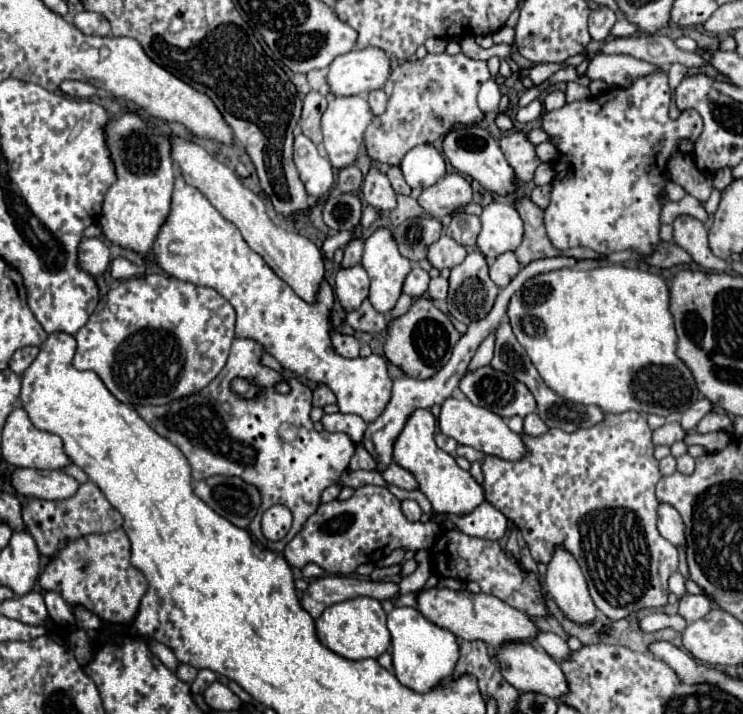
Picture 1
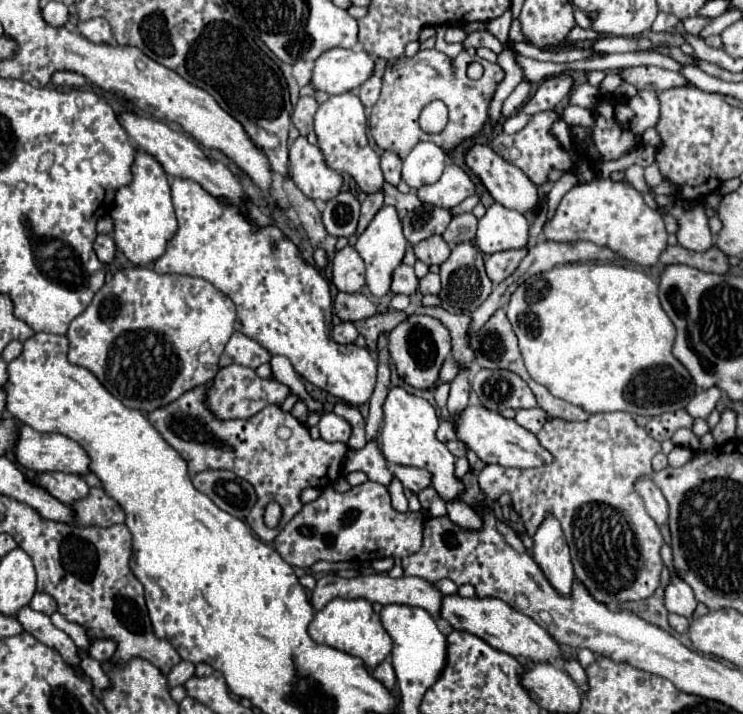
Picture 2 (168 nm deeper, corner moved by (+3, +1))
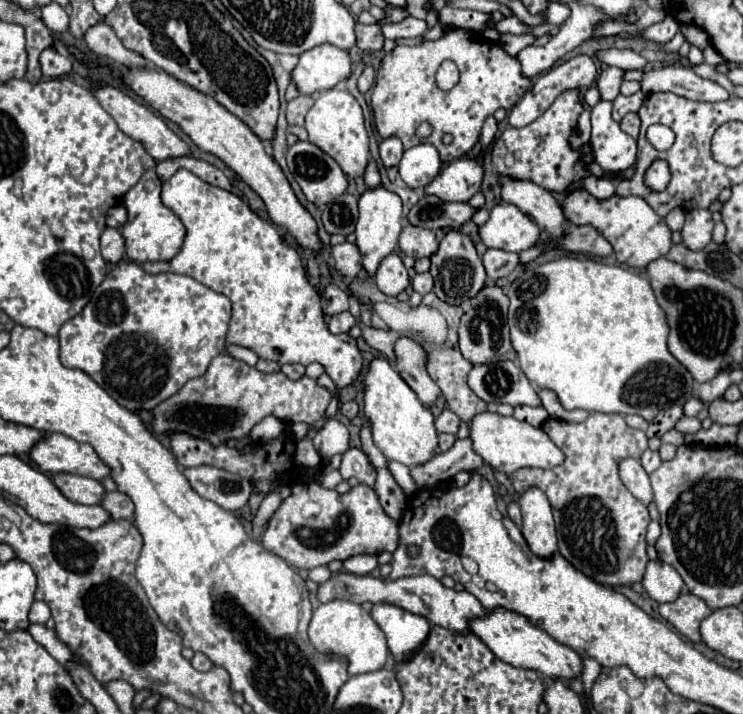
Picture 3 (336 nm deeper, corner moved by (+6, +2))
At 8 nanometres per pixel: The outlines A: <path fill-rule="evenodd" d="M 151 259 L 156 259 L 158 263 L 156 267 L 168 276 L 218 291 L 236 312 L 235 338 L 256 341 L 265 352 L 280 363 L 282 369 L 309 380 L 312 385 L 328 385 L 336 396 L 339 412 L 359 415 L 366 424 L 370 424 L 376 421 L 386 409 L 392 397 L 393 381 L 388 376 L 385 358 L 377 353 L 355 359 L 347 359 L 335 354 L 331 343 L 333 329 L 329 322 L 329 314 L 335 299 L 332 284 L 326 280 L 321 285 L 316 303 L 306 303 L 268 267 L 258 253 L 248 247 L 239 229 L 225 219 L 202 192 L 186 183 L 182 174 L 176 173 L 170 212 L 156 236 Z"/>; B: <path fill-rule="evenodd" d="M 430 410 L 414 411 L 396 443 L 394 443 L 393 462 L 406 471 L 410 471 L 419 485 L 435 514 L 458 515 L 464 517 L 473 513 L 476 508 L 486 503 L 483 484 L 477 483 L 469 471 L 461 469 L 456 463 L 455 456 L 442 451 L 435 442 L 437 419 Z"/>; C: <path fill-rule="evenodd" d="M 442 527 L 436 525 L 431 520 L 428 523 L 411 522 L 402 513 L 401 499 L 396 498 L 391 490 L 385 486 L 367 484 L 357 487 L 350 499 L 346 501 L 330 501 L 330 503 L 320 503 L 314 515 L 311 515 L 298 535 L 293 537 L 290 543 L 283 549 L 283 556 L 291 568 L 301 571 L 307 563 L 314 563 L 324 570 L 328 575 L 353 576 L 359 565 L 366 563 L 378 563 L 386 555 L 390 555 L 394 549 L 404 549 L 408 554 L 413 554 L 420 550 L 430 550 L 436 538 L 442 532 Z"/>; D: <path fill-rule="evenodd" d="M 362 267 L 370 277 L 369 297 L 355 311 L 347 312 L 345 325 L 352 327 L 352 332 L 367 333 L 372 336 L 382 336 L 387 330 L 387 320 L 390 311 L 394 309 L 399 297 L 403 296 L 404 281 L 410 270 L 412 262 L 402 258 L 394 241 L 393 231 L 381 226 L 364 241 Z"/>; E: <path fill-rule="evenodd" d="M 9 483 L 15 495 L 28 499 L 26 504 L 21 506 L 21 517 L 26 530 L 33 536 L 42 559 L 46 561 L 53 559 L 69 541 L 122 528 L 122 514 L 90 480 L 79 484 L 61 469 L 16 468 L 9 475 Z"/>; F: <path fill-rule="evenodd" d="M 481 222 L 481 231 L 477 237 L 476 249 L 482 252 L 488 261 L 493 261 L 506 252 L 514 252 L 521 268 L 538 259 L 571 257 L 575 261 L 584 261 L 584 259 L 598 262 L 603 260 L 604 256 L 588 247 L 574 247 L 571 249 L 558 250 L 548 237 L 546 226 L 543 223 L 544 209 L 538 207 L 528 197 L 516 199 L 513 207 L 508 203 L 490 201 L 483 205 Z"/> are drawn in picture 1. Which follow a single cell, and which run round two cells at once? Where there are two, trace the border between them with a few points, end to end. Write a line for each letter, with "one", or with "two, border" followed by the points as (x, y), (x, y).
A: one
B: one
C: one
D: two, border (367, 297), (371, 306), (387, 317)
E: two, border (79, 484), (74, 493), (66, 498), (42, 499), (31, 497), (28, 499)
F: two, border (513, 205), (522, 221), (522, 238), (514, 251)

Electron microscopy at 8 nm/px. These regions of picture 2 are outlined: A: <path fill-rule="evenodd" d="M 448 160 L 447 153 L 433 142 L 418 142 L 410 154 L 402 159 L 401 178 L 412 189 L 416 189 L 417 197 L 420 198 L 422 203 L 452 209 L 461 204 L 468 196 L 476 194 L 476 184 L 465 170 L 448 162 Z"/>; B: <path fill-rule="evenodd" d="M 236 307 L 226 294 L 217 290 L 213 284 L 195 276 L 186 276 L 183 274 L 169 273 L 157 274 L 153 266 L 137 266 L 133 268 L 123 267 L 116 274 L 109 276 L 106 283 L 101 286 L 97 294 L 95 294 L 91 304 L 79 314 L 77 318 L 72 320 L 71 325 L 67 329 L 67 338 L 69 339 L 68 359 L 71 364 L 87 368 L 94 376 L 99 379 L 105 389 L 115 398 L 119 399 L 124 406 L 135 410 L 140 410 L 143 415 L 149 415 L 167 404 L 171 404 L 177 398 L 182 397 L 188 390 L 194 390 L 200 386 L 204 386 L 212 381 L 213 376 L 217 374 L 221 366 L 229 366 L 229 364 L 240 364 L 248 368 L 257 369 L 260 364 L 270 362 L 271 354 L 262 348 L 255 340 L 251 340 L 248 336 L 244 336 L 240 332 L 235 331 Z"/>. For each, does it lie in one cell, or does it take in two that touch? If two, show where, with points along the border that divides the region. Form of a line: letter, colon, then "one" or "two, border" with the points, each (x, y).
A: two, border (447, 161), (441, 175), (433, 183), (416, 189)
B: two, border (235, 331), (227, 340), (220, 353), (219, 363), (221, 365)

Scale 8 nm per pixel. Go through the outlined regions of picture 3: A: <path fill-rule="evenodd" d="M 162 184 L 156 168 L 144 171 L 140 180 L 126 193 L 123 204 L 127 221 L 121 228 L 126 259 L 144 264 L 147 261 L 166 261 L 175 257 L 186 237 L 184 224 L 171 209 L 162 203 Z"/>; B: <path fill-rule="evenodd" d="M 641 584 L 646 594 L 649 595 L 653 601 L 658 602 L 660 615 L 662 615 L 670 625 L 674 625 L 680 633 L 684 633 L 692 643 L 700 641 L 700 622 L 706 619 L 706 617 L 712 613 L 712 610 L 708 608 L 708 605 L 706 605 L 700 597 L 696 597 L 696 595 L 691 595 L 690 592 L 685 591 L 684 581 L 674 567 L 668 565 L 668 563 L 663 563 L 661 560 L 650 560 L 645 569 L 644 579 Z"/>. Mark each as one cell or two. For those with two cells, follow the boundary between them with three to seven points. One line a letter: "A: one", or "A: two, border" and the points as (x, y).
A: one
B: two, border (684, 591), (671, 602), (661, 602), (659, 604)

